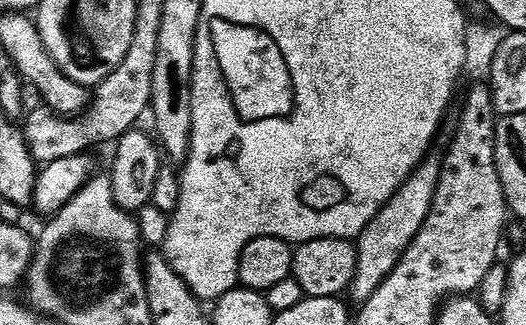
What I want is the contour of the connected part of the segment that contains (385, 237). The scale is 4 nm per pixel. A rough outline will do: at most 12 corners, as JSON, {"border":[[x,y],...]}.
{"border":[[426,157],[356,239],[364,304],[423,228],[443,165]]}

